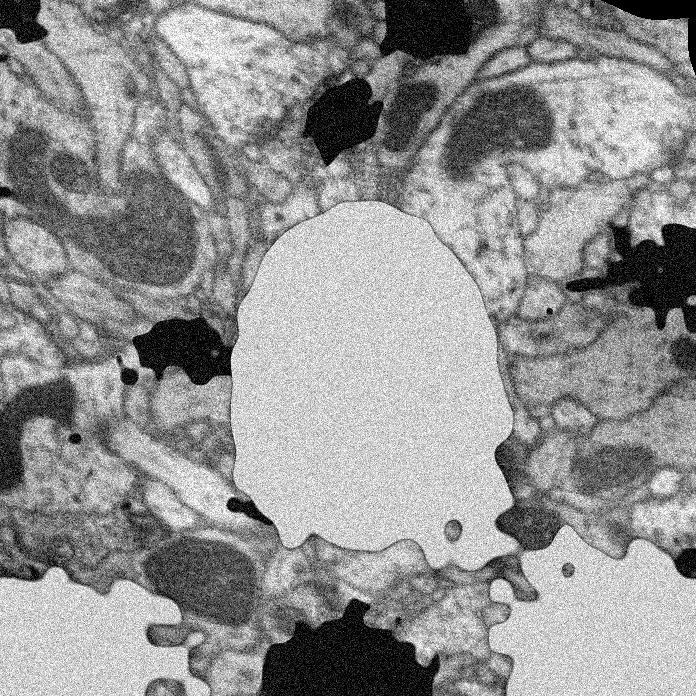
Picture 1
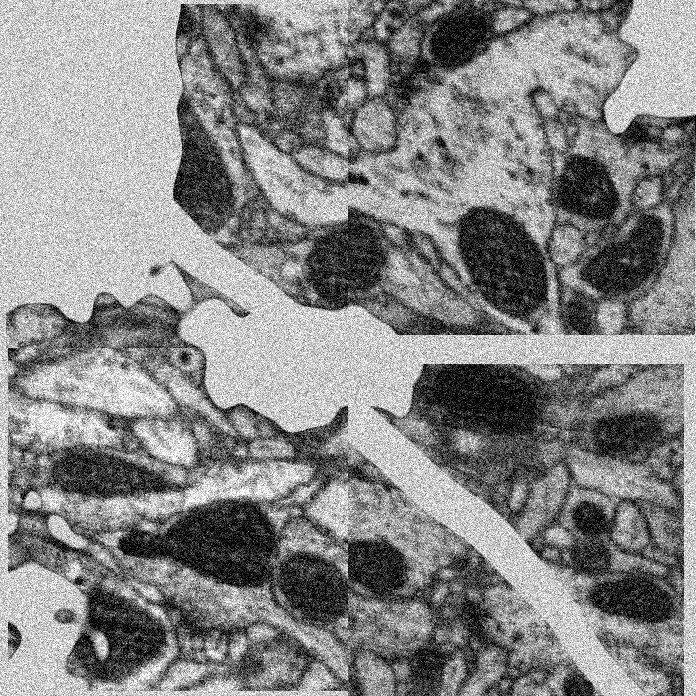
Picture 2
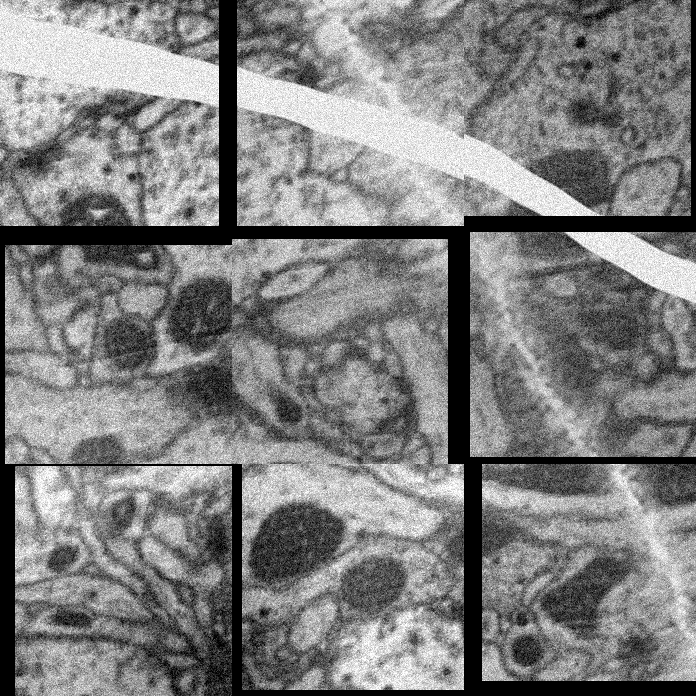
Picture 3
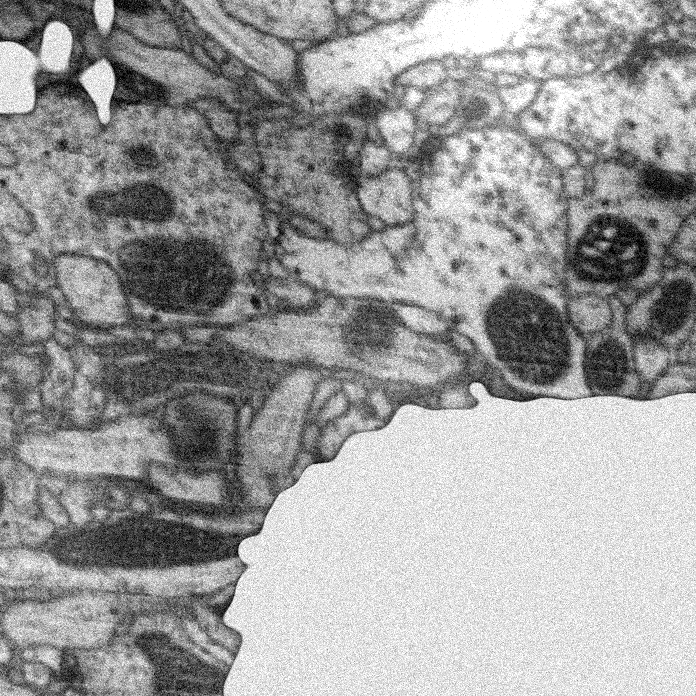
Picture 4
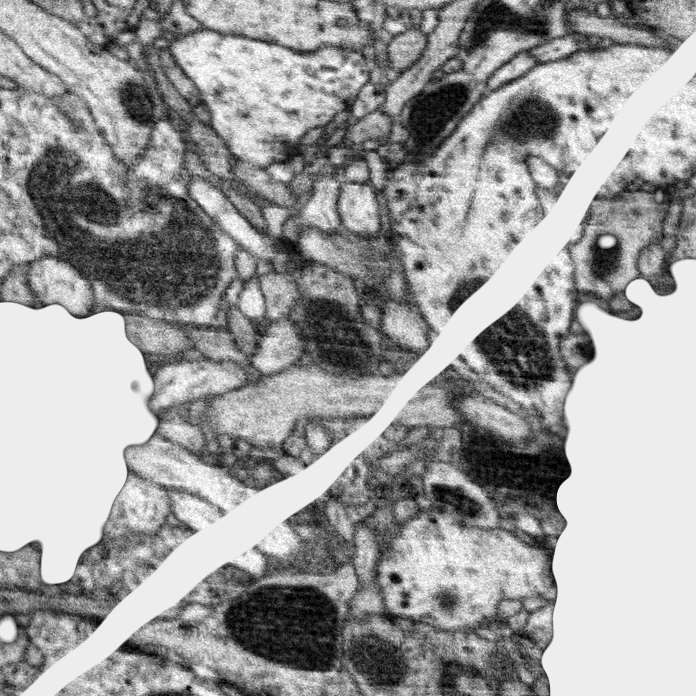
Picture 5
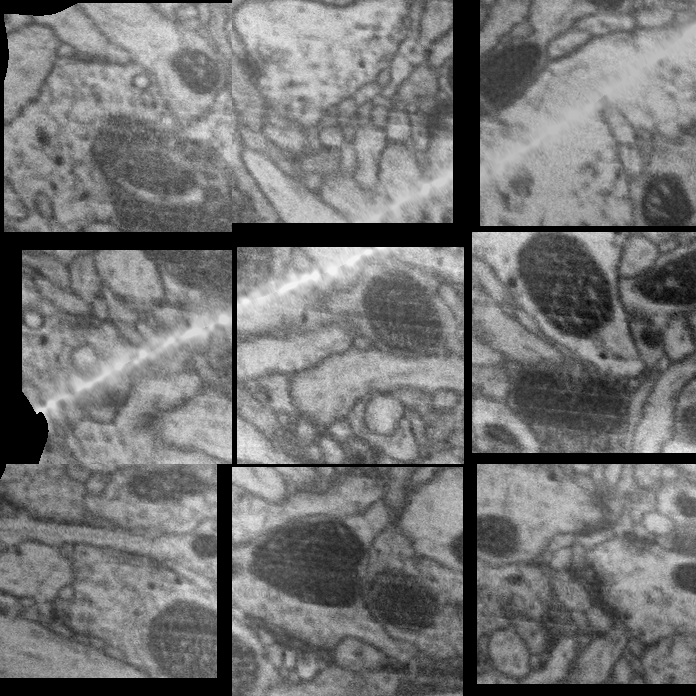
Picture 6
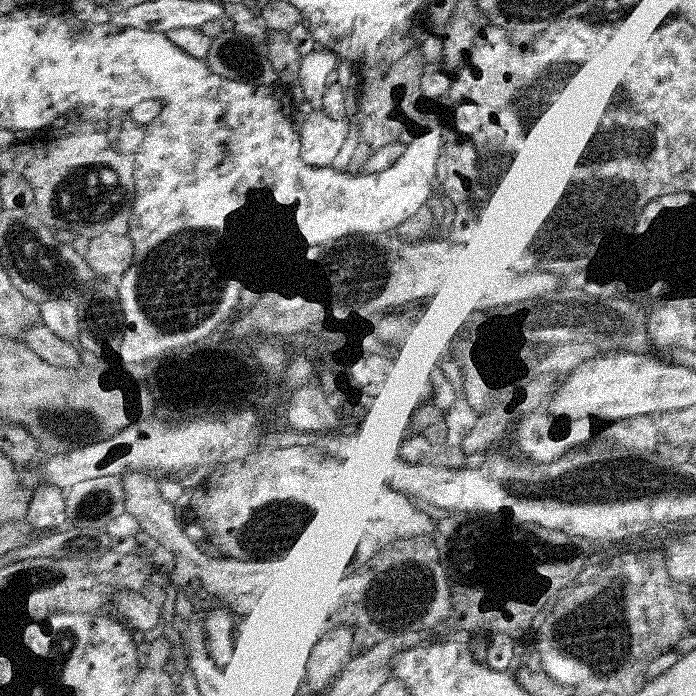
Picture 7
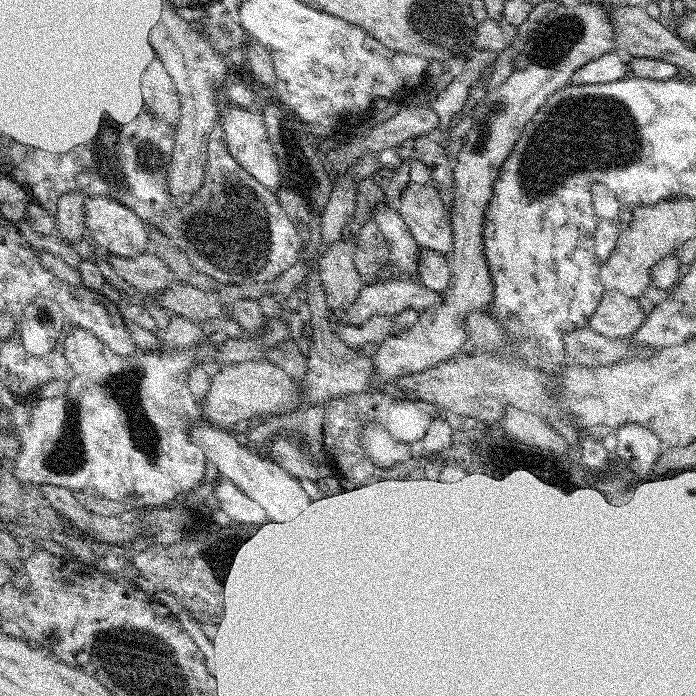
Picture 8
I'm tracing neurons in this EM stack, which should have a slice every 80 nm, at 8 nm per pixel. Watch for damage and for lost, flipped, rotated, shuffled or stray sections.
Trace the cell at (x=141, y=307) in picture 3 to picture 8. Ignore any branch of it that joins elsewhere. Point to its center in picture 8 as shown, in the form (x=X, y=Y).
(x=619, y=316)

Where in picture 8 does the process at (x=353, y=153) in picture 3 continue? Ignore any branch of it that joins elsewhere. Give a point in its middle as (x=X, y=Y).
(x=420, y=207)

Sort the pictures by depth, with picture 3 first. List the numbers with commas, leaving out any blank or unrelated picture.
3, 4, 7, 2, 6, 5, 1, 8

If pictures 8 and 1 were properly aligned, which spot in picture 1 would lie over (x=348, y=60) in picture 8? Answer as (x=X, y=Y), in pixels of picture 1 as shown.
(x=258, y=62)

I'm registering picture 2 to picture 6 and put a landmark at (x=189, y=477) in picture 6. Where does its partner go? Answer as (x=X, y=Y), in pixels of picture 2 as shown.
(x=124, y=469)

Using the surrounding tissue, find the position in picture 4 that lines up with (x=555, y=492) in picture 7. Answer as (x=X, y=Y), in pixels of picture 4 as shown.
(x=210, y=549)

